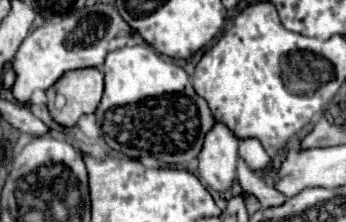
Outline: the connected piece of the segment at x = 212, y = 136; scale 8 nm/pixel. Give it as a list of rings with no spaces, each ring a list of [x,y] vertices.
[[[217,122],[205,136],[205,144],[199,154],[199,176],[209,188],[225,192],[233,186],[237,166],[237,142],[239,140],[235,138],[235,134],[221,122]]]

